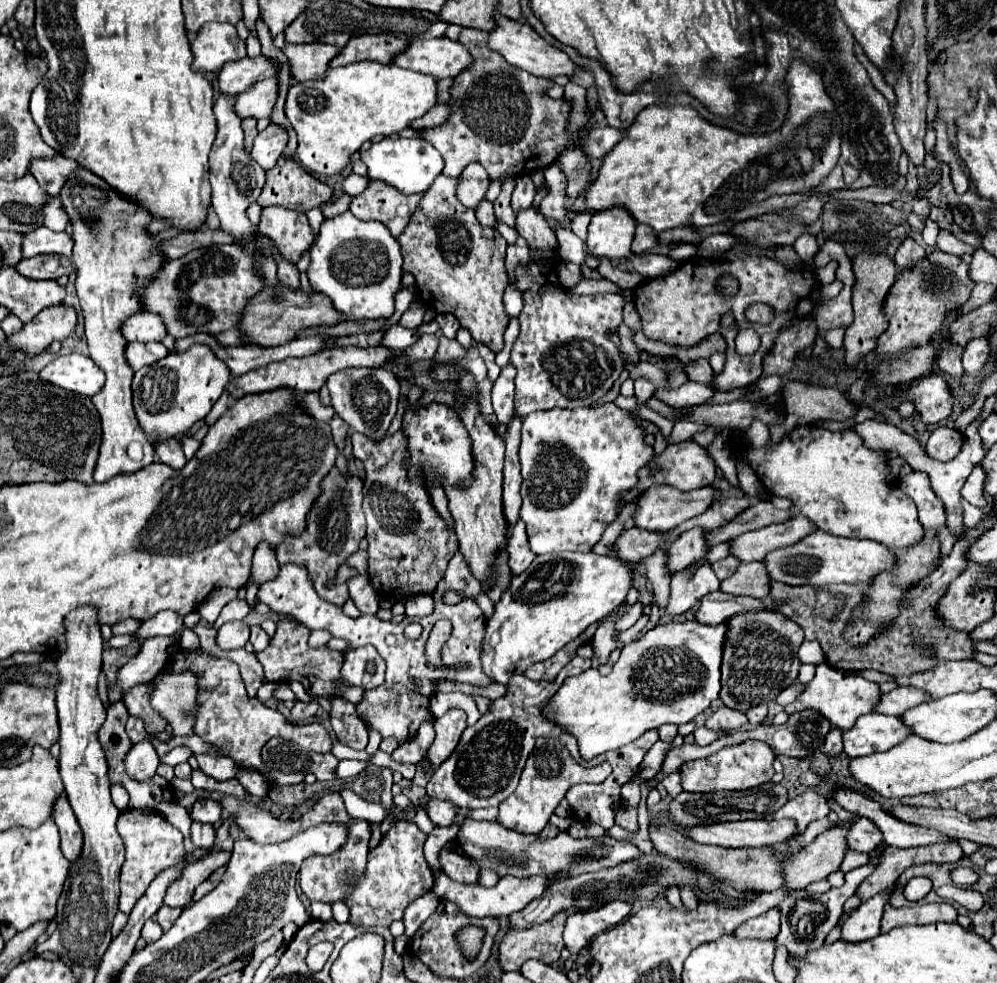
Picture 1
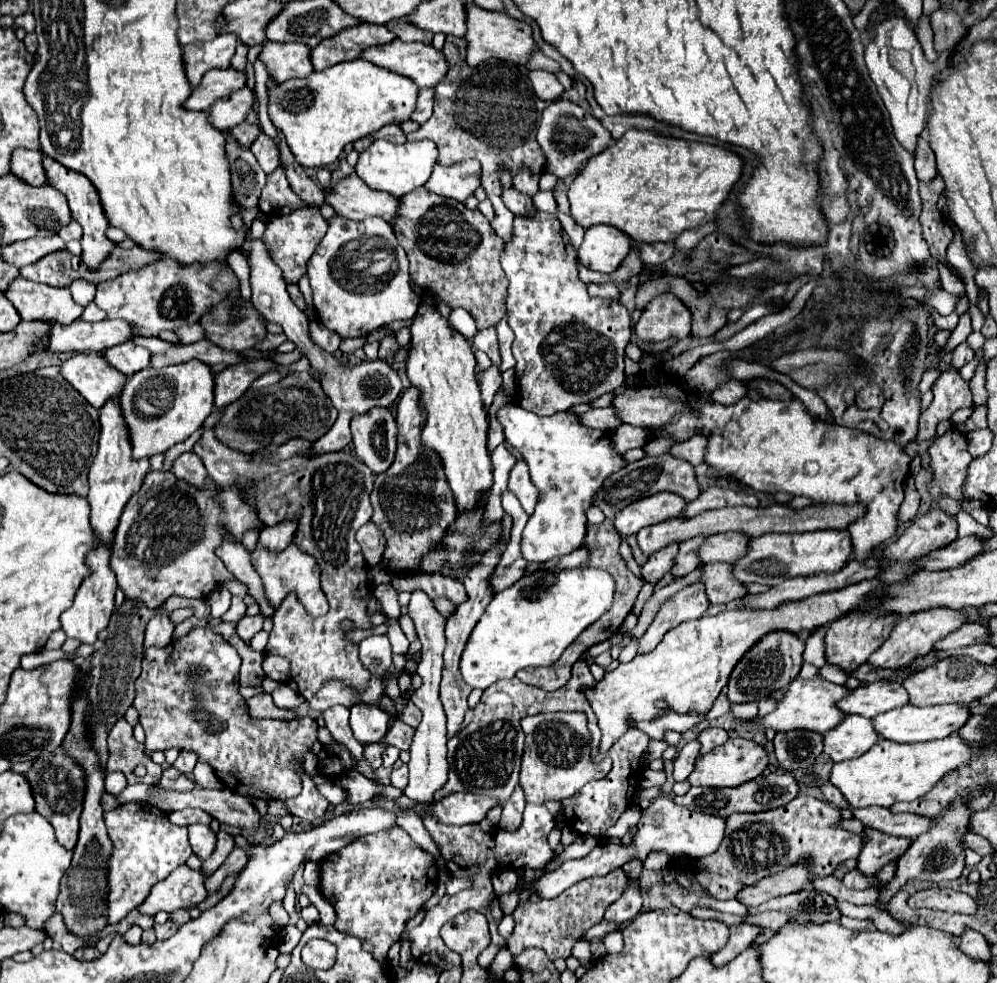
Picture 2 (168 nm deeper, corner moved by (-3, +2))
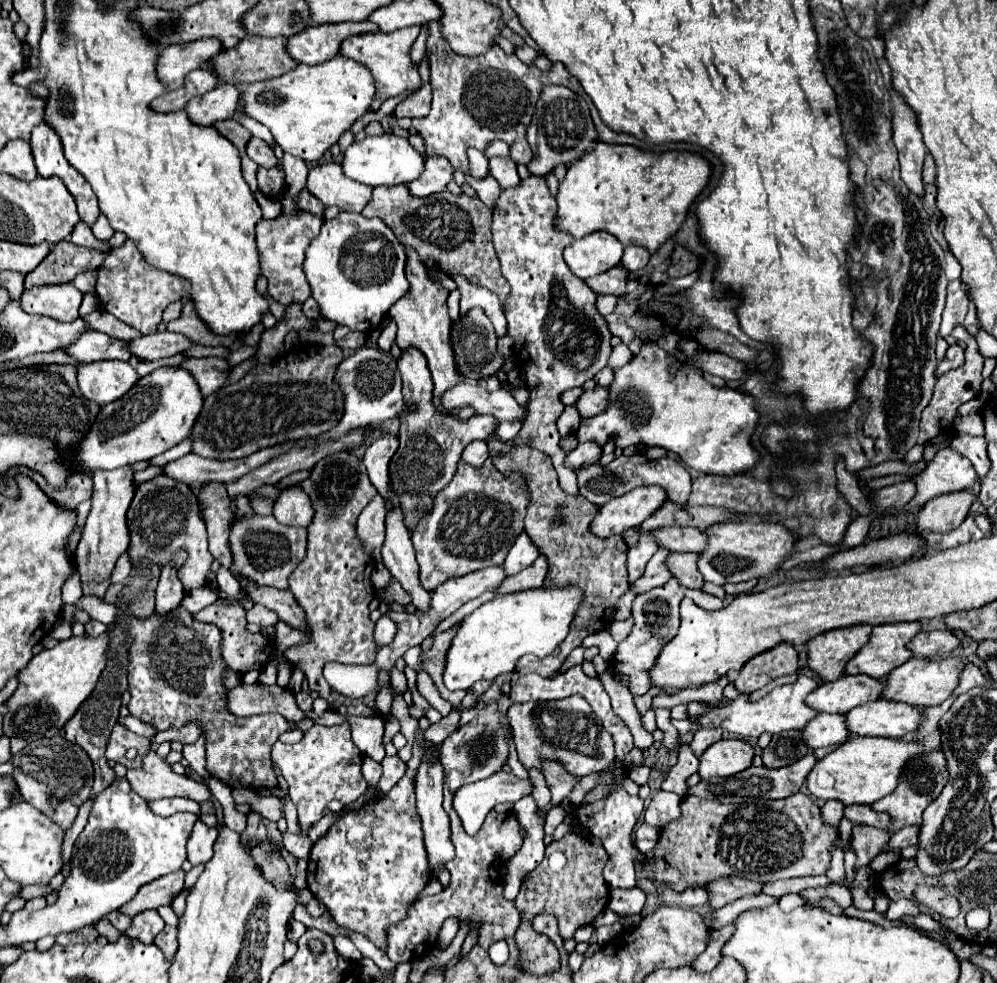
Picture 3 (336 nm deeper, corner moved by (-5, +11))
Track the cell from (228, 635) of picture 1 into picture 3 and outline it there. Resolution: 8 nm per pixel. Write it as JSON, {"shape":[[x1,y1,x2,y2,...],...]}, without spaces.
{"shape":[[254,604,252,610,248,610,248,622,250,624,258,624,258,626,274,626,278,620,276,612,260,606,260,604]]}

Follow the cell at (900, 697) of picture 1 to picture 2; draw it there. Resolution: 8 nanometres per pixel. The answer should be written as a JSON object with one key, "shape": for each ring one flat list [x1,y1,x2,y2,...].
{"shape":[[878,681,878,683,864,683,858,689,850,691,844,699,836,703,836,707,846,715,862,715,872,719,878,713,886,713,906,703,908,703,906,689,902,689,900,683]]}

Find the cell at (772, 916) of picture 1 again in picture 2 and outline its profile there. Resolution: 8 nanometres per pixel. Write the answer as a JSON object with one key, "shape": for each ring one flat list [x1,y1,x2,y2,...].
{"shape":[[742,923,742,925,730,927,730,939,728,939,728,943,724,945,722,951,718,951,714,957,710,957,712,965,716,965,716,967,726,965,726,963,732,961,738,953,742,953,744,949,748,949,748,947,756,941,758,935,760,935,760,927,756,927,756,925]]}

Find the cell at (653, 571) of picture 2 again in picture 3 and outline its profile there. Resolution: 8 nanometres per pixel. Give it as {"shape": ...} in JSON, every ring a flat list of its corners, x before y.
{"shape":[[640,534,640,540,636,546,632,546,628,550,628,574,630,574,630,582,636,582,642,574,644,568,648,564,648,560,656,554,660,546,656,544,656,540,652,540,652,534]]}

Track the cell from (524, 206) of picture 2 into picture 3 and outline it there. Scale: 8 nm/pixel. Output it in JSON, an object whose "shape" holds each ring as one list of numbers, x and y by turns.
{"shape":[[490,158,490,172,502,190,516,188,516,184,520,184,516,162,512,158]]}

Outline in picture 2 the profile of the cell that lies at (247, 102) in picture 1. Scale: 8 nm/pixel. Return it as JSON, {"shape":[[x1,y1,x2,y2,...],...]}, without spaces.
{"shape":[[242,87,234,91,230,97,218,99,214,101,214,105,210,105,210,109,206,111,208,123,220,131,232,129,234,125,244,121,252,105,254,105,254,91,250,91,248,87]]}

